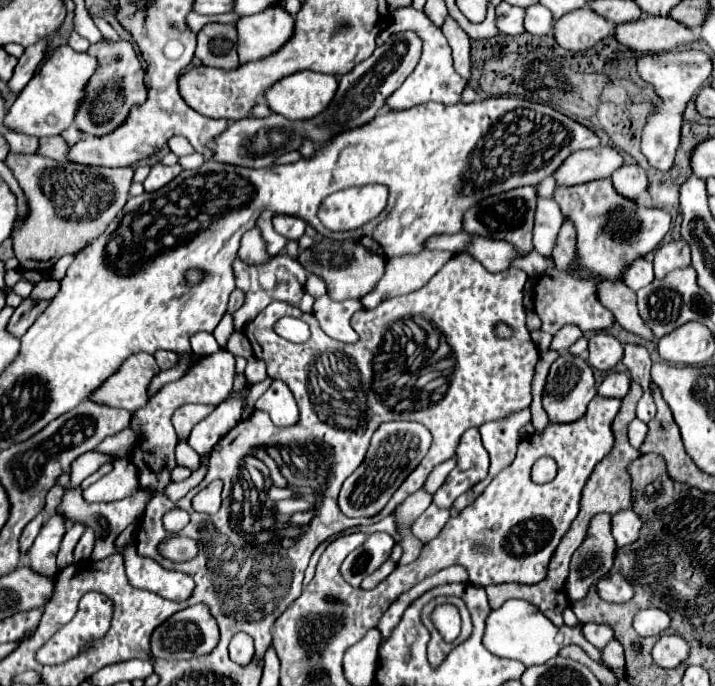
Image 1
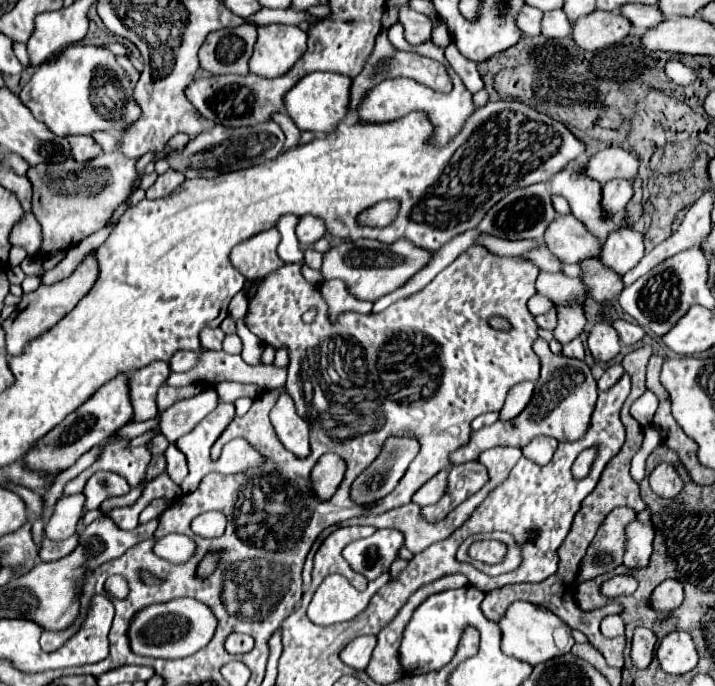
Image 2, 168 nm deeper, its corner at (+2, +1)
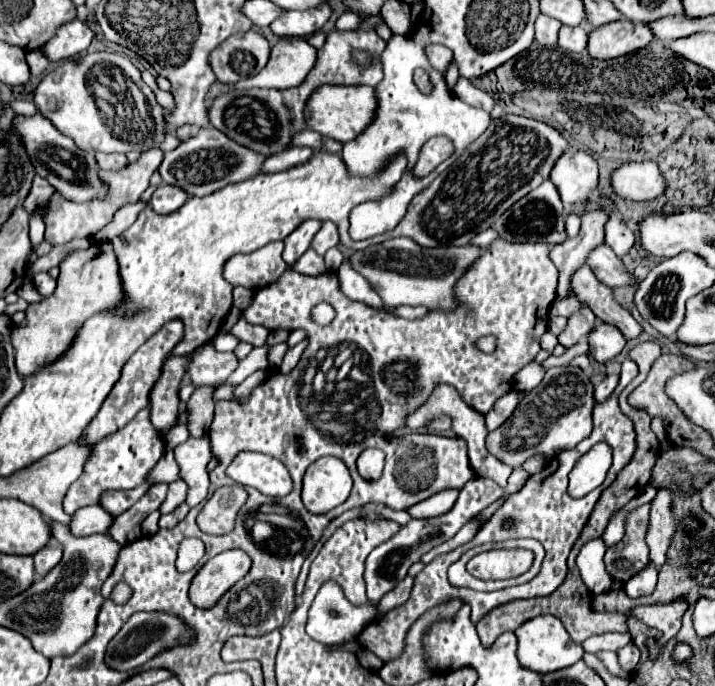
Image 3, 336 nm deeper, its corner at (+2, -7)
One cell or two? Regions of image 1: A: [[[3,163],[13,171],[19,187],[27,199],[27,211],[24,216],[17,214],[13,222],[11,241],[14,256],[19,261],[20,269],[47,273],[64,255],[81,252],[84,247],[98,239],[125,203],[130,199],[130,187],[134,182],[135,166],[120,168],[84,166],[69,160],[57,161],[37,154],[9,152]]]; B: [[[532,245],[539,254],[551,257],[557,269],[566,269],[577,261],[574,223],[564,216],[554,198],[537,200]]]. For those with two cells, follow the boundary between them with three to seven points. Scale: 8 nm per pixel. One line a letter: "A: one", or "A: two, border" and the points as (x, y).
A: one
B: two, border (564, 216), (555, 235), (550, 256)

